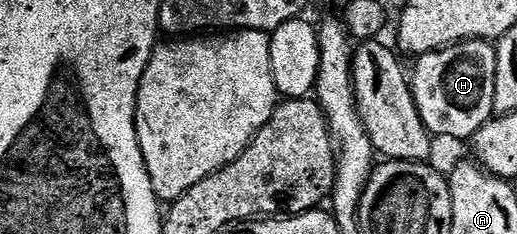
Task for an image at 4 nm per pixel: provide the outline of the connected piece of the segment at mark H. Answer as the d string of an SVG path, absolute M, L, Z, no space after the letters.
M471 38L465 42L455 42L441 50L421 54L415 59L416 67L410 70L412 95L424 126L429 134L444 138L471 139L494 114L494 76L496 75L496 48L491 41Z

